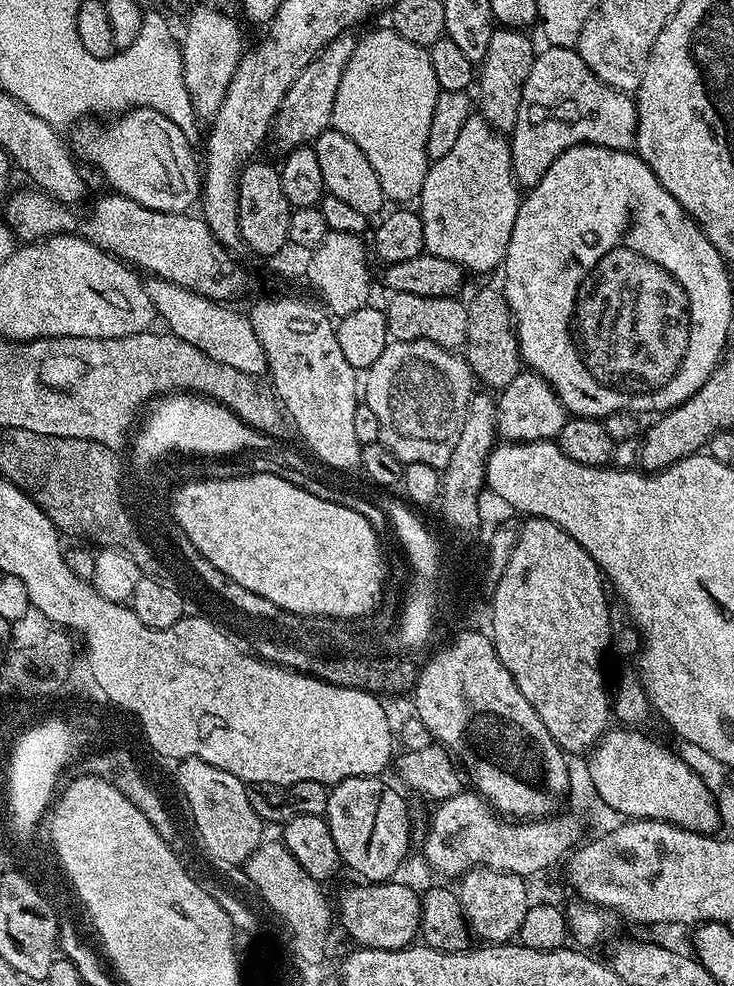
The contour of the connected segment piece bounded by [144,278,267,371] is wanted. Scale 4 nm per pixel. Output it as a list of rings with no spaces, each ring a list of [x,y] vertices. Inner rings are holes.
[[[152,278],[149,279],[147,283],[145,283],[144,289],[146,290],[146,294],[150,294],[150,302],[152,303],[153,313],[155,313],[155,315],[159,317],[159,319],[161,316],[161,318],[164,319],[166,323],[168,323],[168,326],[166,326],[166,328],[169,333],[176,335],[180,339],[184,339],[188,343],[192,343],[193,346],[196,347],[196,349],[199,352],[205,352],[206,354],[210,354],[211,356],[220,357],[220,360],[228,361],[229,364],[234,364],[238,368],[245,368],[248,369],[249,371],[259,371],[259,368],[263,367],[263,361],[267,360],[266,354],[262,350],[262,342],[258,342],[258,334],[256,334],[252,329],[251,319],[249,319],[249,317],[245,315],[245,313],[243,316],[242,313],[235,312],[234,309],[228,308],[232,306],[225,306],[223,303],[214,300],[207,300],[205,296],[200,296],[196,292],[191,292],[189,288],[183,288],[182,286],[178,286],[174,282],[166,282],[165,280],[158,280]]]

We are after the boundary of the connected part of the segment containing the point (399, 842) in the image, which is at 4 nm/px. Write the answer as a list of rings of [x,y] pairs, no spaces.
[[[355,776],[354,778],[346,778],[340,780],[334,785],[331,785],[328,793],[328,810],[326,813],[326,819],[330,826],[330,835],[334,837],[334,846],[338,846],[338,854],[342,861],[343,867],[353,868],[354,871],[360,875],[359,879],[364,882],[388,882],[393,879],[392,876],[400,867],[404,864],[404,859],[408,856],[408,804],[395,792],[392,788],[387,788],[383,784],[383,779],[380,776]]]

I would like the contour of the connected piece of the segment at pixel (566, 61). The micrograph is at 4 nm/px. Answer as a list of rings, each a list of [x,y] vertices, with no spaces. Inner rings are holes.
[[[545,47],[537,51],[536,61],[530,70],[530,78],[526,78],[526,86],[522,86],[522,102],[518,106],[518,122],[510,133],[512,145],[512,176],[521,189],[531,190],[550,170],[559,156],[579,144],[597,144],[603,148],[613,148],[619,152],[631,152],[636,146],[636,102],[629,93],[620,92],[603,84],[589,70],[586,62],[582,62],[575,47]]]

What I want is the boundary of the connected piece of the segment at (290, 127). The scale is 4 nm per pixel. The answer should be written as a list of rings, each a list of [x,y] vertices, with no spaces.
[[[352,34],[334,38],[334,42],[327,44],[310,62],[310,66],[306,66],[302,74],[294,78],[294,86],[286,90],[274,121],[274,140],[276,136],[284,150],[311,145],[323,132],[329,131],[334,98],[338,94],[338,82],[342,82],[346,62],[350,62],[350,54],[354,54],[357,43],[357,37]]]

